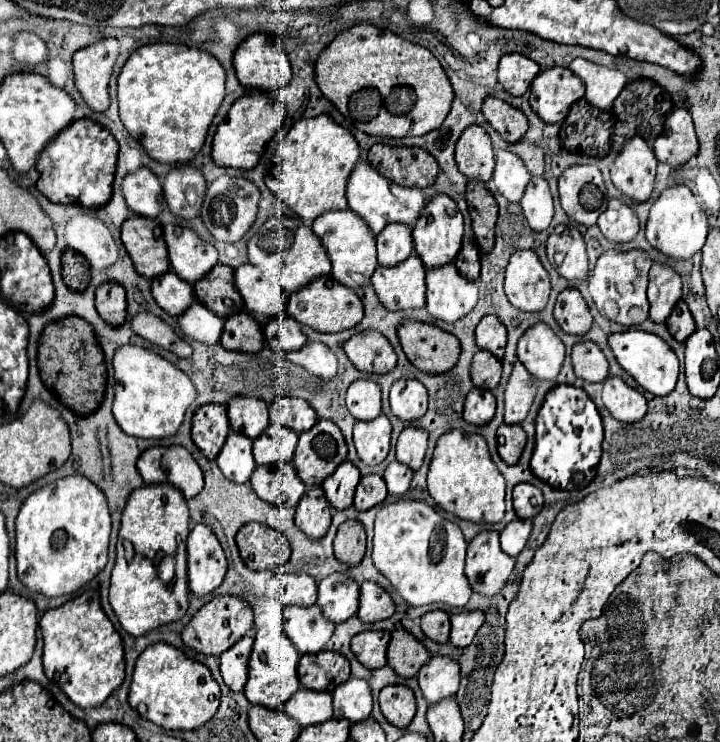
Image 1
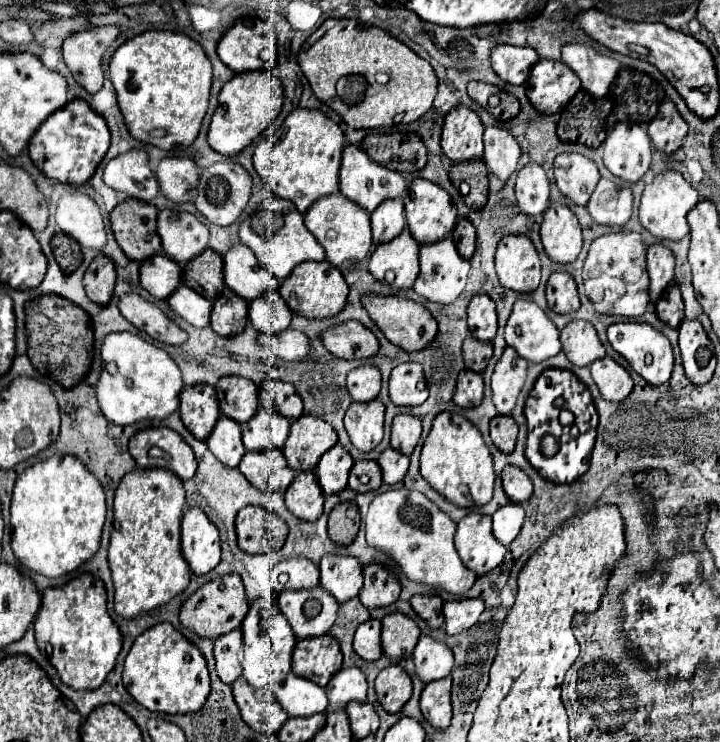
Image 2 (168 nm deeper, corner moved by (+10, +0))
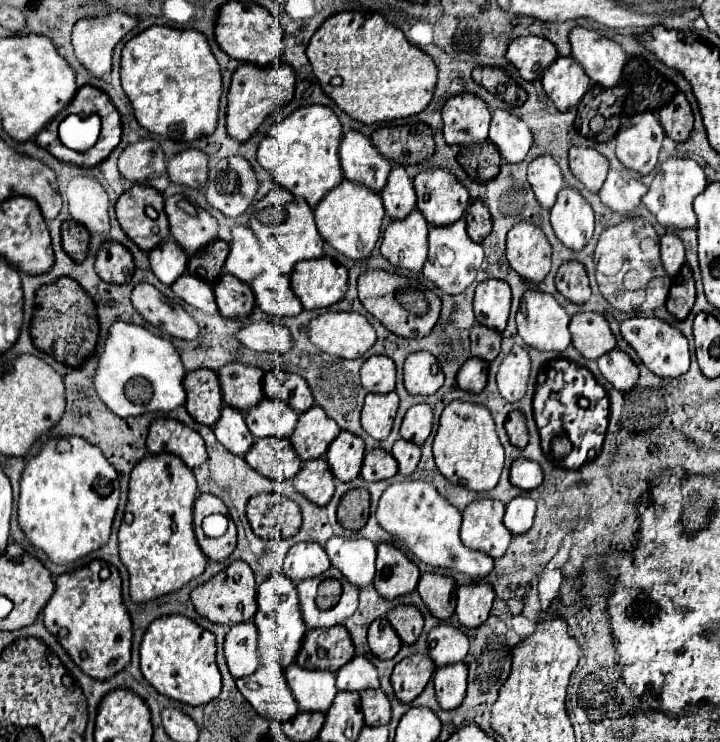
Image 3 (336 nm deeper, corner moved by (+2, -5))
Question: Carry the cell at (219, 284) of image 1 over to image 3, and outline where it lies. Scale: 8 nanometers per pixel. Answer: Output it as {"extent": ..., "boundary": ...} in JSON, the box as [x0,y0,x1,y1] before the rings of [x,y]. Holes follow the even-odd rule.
{"extent":[187,239,229,285],"boundary":[[[223,239],[211,241],[203,249],[199,249],[193,257],[189,257],[187,271],[195,273],[201,279],[205,279],[207,283],[215,285],[217,279],[221,277],[227,255],[229,255],[229,243],[227,241],[223,241]]]}

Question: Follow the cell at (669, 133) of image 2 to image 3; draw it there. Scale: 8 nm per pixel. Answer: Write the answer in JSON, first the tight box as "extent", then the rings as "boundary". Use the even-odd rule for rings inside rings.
{"extent":[659,93,693,141],"boundary":[[[677,93],[669,105],[665,105],[659,113],[661,125],[673,141],[685,141],[693,129],[693,113],[689,101],[683,93]]]}

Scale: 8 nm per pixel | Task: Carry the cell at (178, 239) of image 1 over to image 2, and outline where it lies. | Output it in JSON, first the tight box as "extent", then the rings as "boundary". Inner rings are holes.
{"extent":[157,210,209,268],"boundary":[[[163,210],[159,212],[157,232],[161,236],[163,254],[181,268],[207,250],[209,230],[193,214],[173,214],[171,210]]]}

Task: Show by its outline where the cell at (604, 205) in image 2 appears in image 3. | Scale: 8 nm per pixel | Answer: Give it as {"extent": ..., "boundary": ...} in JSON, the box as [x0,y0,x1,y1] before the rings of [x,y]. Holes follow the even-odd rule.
{"extent":[599,169,647,213],"boundary":[[[611,169],[599,191],[599,197],[613,211],[631,213],[641,203],[641,197],[645,193],[647,193],[647,185],[641,179]]]}

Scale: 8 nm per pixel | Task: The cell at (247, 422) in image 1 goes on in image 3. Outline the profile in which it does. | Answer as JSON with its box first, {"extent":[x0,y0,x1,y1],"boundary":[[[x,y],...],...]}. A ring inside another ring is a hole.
{"extent":[217,363,263,411],"boundary":[[[227,363],[217,371],[223,401],[239,411],[247,411],[263,397],[263,371],[245,363]]]}

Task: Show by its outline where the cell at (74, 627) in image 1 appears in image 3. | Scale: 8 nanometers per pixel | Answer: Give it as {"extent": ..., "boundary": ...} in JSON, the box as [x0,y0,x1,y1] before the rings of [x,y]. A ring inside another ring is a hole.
{"extent":[43,561,133,679],"boundary":[[[91,561],[89,565],[83,565],[71,573],[59,575],[55,581],[55,585],[57,585],[55,593],[43,609],[43,619],[45,619],[47,629],[59,639],[59,643],[71,655],[75,665],[93,679],[109,679],[115,673],[125,669],[125,665],[131,659],[131,637],[133,637],[131,617],[129,617],[129,611],[121,599],[119,571],[111,565],[111,575],[107,579],[101,579],[101,575],[99,575],[103,569],[101,563],[107,563],[107,561]]]}

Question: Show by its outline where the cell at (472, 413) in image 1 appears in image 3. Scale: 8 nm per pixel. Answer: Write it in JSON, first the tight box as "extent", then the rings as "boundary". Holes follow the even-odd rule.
{"extent":[457,357,489,393],"boundary":[[[471,357],[469,361],[463,363],[461,371],[457,373],[457,385],[465,391],[479,393],[487,385],[487,367],[489,363],[477,357]]]}

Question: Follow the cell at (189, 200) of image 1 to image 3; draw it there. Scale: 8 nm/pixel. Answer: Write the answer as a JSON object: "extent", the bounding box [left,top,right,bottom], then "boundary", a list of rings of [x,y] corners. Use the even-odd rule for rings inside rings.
{"extent":[167,149,209,189],"boundary":[[[185,149],[169,159],[169,163],[167,163],[169,179],[173,183],[187,185],[193,189],[203,187],[207,181],[207,173],[209,173],[207,163],[209,163],[209,157],[205,151]]]}

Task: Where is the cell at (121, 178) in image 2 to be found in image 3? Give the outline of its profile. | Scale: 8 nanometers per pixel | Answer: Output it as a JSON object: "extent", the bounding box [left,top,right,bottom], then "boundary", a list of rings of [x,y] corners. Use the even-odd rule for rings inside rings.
{"extent":[119,139,169,191],"boundary":[[[139,139],[119,155],[119,171],[125,179],[165,191],[169,185],[163,149],[153,139]]]}

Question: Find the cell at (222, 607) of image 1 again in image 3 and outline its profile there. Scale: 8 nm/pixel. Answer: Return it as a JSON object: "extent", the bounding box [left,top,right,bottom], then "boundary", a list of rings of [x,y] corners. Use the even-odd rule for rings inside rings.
{"extent":[191,561,257,627],"boundary":[[[231,561],[231,565],[225,567],[221,573],[217,573],[207,583],[203,583],[191,591],[191,603],[209,621],[231,627],[233,623],[249,621],[255,615],[255,611],[257,611],[255,595],[257,595],[257,583],[255,583],[255,575],[253,575],[251,567],[245,561]]]}

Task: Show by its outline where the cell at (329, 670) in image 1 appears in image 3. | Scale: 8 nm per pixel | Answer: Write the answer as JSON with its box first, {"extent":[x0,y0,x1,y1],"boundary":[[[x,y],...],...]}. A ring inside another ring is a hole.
{"extent":[295,625,355,671],"boundary":[[[335,625],[329,629],[309,629],[303,637],[295,663],[305,669],[337,671],[351,661],[353,655],[355,647],[345,625]]]}

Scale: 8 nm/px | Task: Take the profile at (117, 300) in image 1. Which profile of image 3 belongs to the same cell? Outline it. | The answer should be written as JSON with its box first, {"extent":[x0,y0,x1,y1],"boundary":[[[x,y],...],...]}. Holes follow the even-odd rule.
{"extent":[95,239,135,285],"boundary":[[[113,239],[103,241],[103,245],[97,251],[97,261],[95,261],[95,269],[101,275],[101,279],[105,279],[107,283],[123,285],[131,279],[133,267],[135,267],[133,257],[127,247],[123,247],[121,243]]]}

